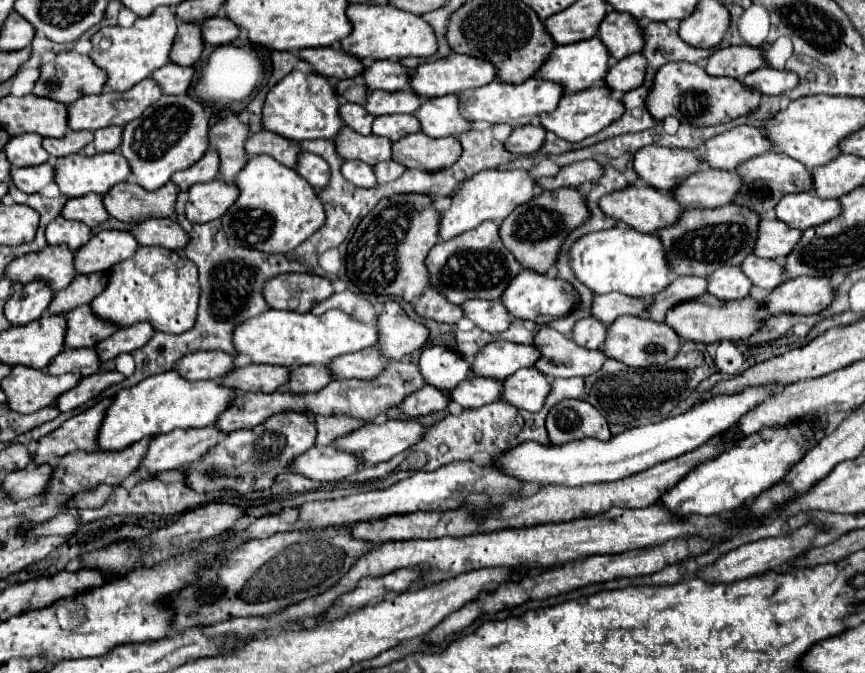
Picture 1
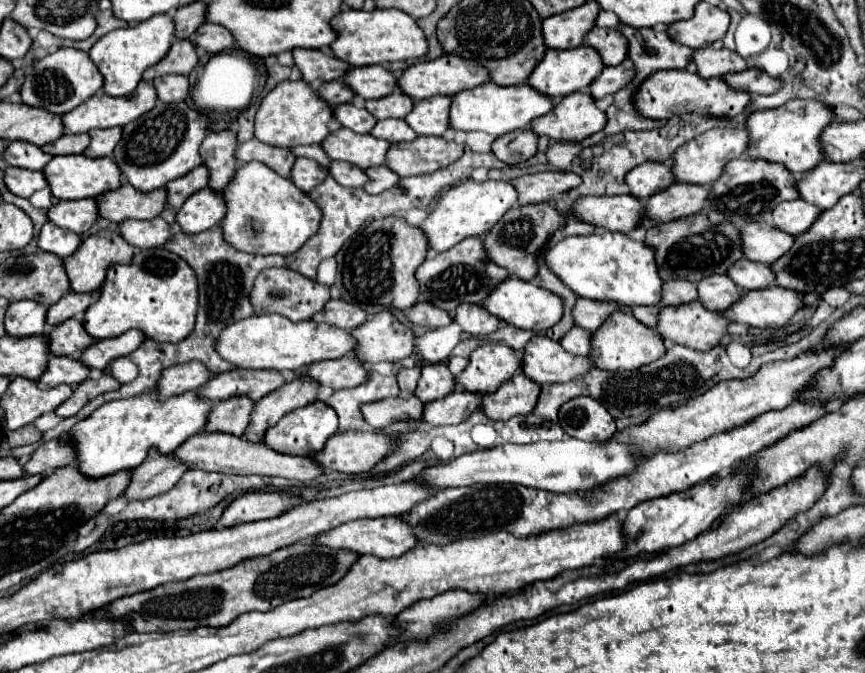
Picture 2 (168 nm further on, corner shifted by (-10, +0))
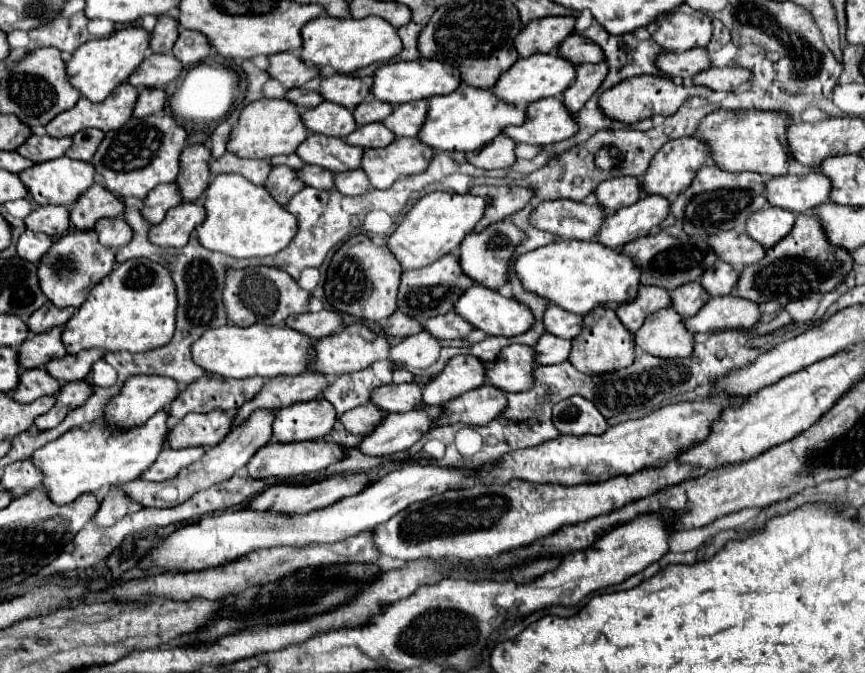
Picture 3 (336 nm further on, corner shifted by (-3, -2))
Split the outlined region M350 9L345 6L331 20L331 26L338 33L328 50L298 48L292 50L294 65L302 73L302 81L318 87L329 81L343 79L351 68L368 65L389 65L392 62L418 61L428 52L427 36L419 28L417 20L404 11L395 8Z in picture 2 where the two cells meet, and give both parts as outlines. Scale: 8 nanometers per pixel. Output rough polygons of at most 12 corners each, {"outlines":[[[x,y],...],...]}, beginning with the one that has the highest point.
{"outlines":[[[395,8],[331,20],[352,68],[425,58],[417,20]],[[329,49],[292,50],[302,81],[342,80],[352,65]]]}

